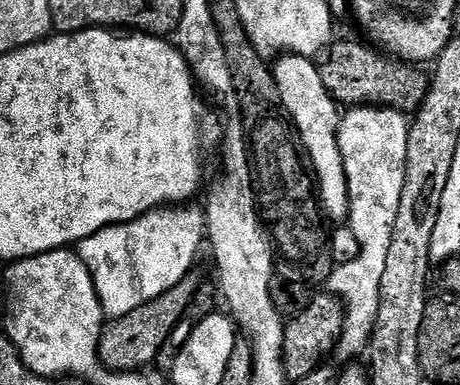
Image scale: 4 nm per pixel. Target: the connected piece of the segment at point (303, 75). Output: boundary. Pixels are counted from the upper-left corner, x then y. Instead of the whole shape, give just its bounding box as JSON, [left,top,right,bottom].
[272,53,349,220]

